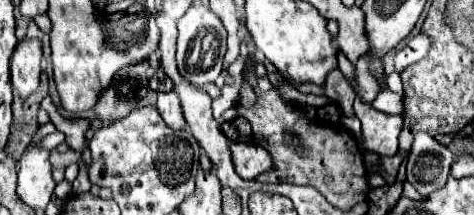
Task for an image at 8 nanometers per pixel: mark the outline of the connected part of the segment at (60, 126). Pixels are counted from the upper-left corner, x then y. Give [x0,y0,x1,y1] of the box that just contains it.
[40,97,90,152]

